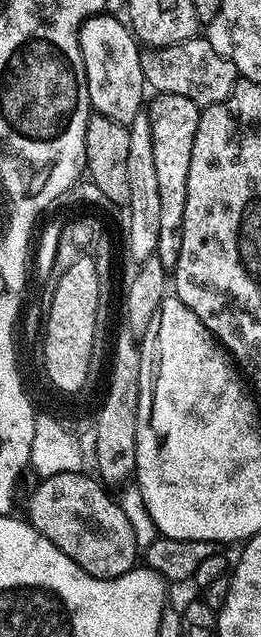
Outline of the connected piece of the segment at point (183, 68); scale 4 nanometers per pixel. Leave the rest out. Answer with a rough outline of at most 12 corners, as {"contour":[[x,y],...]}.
{"contour":[[196,36],[141,53],[144,83],[200,108],[235,91],[235,66]]}

